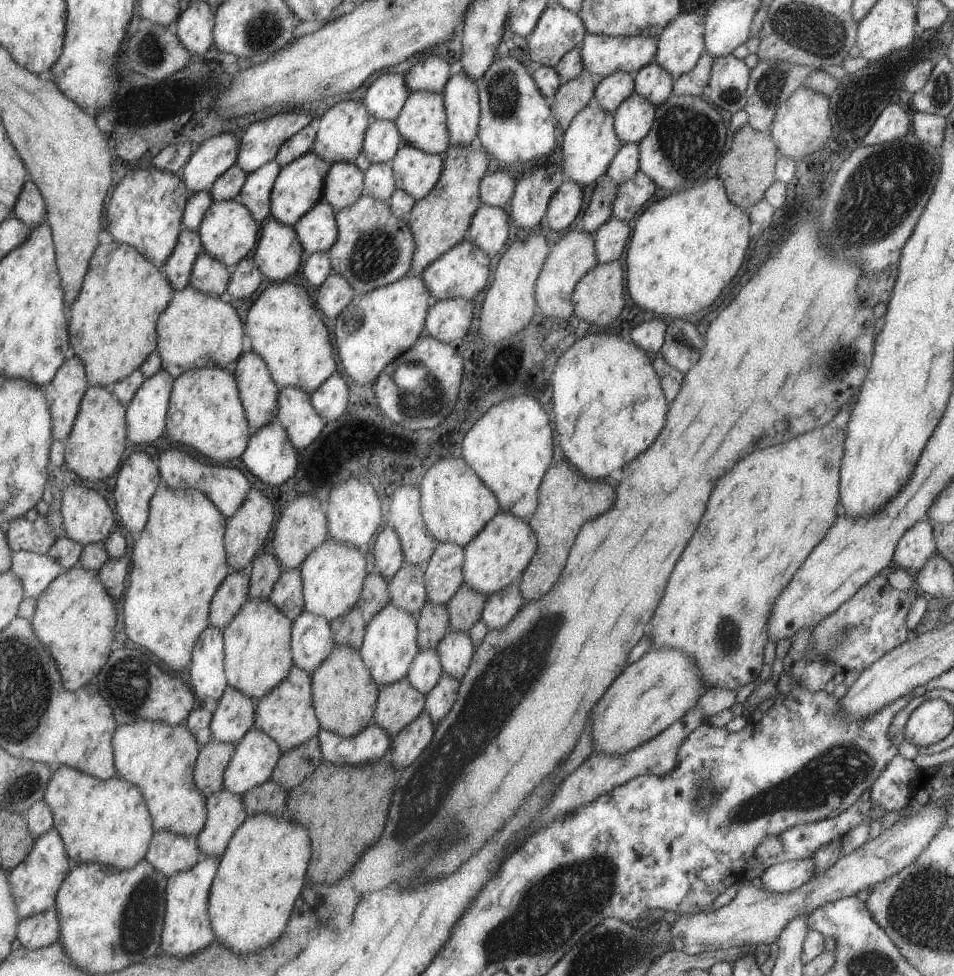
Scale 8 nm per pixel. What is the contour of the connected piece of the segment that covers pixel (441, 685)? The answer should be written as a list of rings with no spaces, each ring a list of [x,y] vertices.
[[[444,672],[438,684],[425,695],[425,709],[435,724],[452,708],[459,693],[461,680]]]

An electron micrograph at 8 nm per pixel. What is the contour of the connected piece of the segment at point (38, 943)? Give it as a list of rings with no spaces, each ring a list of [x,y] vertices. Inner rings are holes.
[[[54,908],[20,920],[17,938],[22,946],[34,950],[56,943],[60,938],[60,931],[59,916]]]

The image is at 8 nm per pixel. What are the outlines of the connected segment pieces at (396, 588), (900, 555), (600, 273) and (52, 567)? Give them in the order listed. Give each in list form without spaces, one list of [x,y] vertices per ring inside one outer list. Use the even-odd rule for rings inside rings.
[[[405,563],[388,583],[391,603],[417,616],[429,598],[426,592],[424,566]]]
[[[924,519],[913,524],[898,541],[893,566],[918,572],[936,553],[933,523]]]
[[[618,260],[609,263],[598,263],[591,268],[576,283],[574,292],[571,294],[576,314],[588,324],[597,324],[602,328],[610,324],[624,308],[624,268]]]
[[[30,551],[14,552],[11,561],[11,569],[22,581],[25,596],[32,598],[40,596],[65,569],[51,556]]]

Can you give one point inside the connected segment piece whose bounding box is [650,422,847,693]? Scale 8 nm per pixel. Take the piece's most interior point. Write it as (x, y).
(765, 516)

